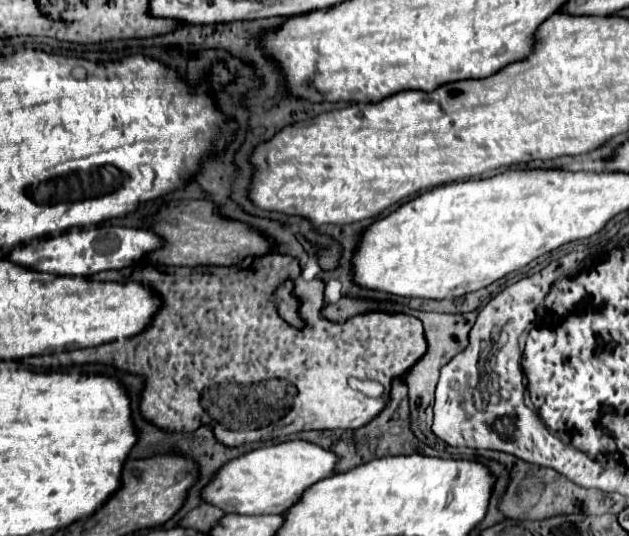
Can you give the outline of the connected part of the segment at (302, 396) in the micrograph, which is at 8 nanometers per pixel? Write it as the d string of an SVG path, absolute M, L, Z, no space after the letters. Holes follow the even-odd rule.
M264 254L248 256L238 266L220 268L174 268L150 262L138 262L122 270L108 270L90 276L90 280L100 282L142 282L162 298L162 306L152 318L152 324L146 326L136 336L108 342L94 348L82 348L74 352L60 352L50 356L30 356L24 362L38 368L60 366L60 360L84 360L88 364L100 362L114 366L126 374L138 374L146 378L146 388L140 394L140 414L150 424L172 434L194 432L200 426L210 426L216 440L224 446L240 446L258 440L272 440L276 436L288 436L300 430L336 430L336 428L360 428L370 422L386 404L386 398L370 398L348 386L348 378L370 378L390 390L394 376L402 376L422 354L426 352L426 338L422 332L422 322L408 314L384 314L370 312L350 318L348 322L334 324L320 316L324 306L324 284L320 280L304 282L300 278L300 266L294 258L282 254ZM286 278L296 282L296 296L308 296L310 304L300 304L300 318L304 328L294 328L284 322L272 300L272 292ZM280 378L290 382L296 388L290 390L286 382L258 382Z

